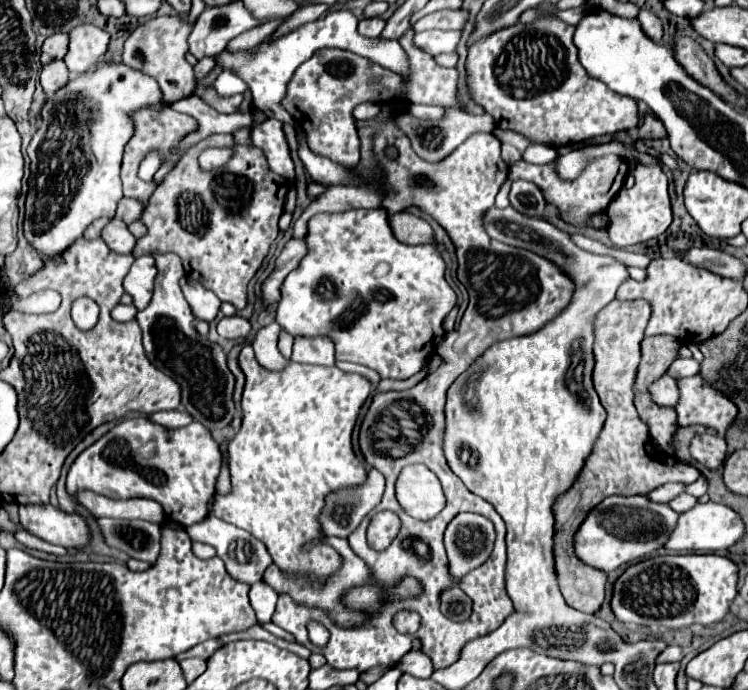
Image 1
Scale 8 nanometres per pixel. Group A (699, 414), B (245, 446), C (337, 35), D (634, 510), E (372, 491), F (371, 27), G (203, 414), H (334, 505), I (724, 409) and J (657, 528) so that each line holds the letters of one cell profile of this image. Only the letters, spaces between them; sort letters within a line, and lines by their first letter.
A I
B
C
D J
E H
F
G

